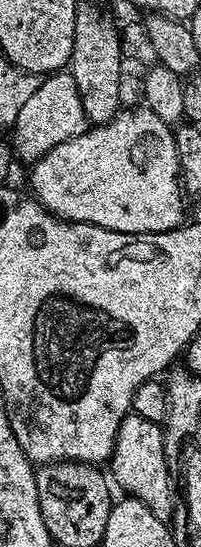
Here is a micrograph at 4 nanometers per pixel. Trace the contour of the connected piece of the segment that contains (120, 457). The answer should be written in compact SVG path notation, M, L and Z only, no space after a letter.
M128 413L121 421L115 437L115 448L109 460L110 478L130 498L141 501L161 520L167 521L177 510L177 491L173 486L171 468L165 457L165 441L160 424L145 421L145 417Z

